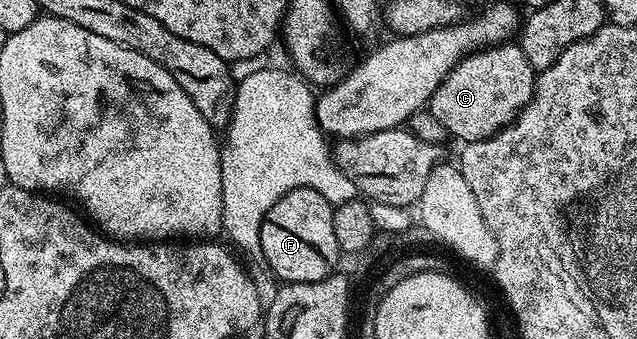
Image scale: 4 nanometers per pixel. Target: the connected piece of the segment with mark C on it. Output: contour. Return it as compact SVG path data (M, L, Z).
M512 41L500 46L476 50L461 59L456 68L439 84L427 109L443 124L446 135L461 138L462 143L478 142L508 126L533 95L535 71L523 56L520 45Z

